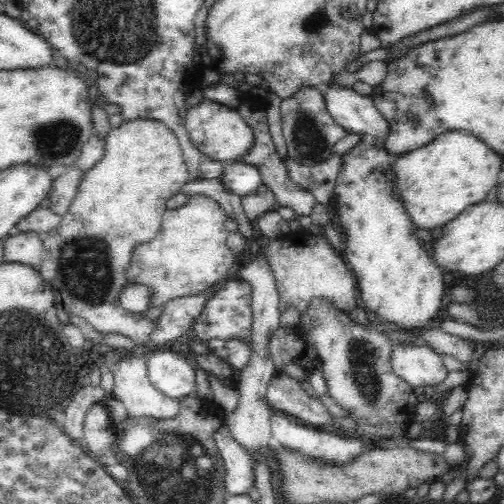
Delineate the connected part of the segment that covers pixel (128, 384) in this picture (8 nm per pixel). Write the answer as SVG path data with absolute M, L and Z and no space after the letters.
M132 355L129 358L121 358L111 366L111 371L114 379L114 385L111 390L112 393L114 393L112 398L123 402L128 417L146 417L166 420L172 418L172 416L176 416L176 414L180 412L179 400L166 396L150 382L146 357L136 357Z

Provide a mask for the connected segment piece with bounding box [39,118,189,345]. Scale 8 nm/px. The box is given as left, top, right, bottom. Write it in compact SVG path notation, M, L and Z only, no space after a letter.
M140 118L137 120L124 121L118 128L111 128L105 140L106 149L103 158L96 162L96 164L93 164L92 168L89 168L83 174L83 179L79 184L79 191L76 193L72 204L70 204L69 210L61 217L60 224L43 235L43 247L45 252L39 271L41 272L42 278L52 286L56 304L58 306L61 305L68 314L74 314L74 316L84 318L92 328L95 328L101 334L122 334L122 336L128 337L135 345L146 345L151 340L152 330L156 328L156 319L151 320L148 317L142 317L142 315L137 316L136 313L130 312L120 306L120 303L118 303L120 293L118 292L122 292L122 288L124 288L126 284L129 284L128 280L124 278L124 274L126 274L128 264L130 264L130 260L132 260L134 248L136 248L138 244L144 244L144 242L152 240L152 238L160 232L160 224L162 224L164 212L168 210L166 204L172 196L179 194L180 188L188 182L189 170L187 169L187 164L185 163L178 138L168 127L158 123L156 120Z

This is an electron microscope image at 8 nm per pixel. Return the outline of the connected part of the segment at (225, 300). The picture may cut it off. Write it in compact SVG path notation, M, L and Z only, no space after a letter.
M228 280L226 284L216 291L214 297L206 301L204 310L198 314L193 324L194 332L198 334L197 340L206 343L211 339L222 341L240 338L249 346L252 346L251 324L253 310L251 309L252 287L249 282L240 280Z

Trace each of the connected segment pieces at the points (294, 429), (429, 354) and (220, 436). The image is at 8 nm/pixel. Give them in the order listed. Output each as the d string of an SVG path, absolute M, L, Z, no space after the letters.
M273 410L271 416L271 436L276 447L284 446L289 450L299 452L304 458L324 464L335 464L342 466L352 462L356 456L360 456L368 446L364 446L364 442L360 438L351 438L348 435L339 436L337 434L328 434L326 431L318 431L316 427L304 425L302 422L293 420L288 415Z
M394 343L390 364L394 372L412 388L437 386L444 382L449 372L442 357L428 346Z
M220 424L220 428L216 428L212 439L216 441L216 447L220 449L224 461L226 491L229 494L248 495L248 490L252 490L255 482L256 459L234 439L232 431L226 424Z

